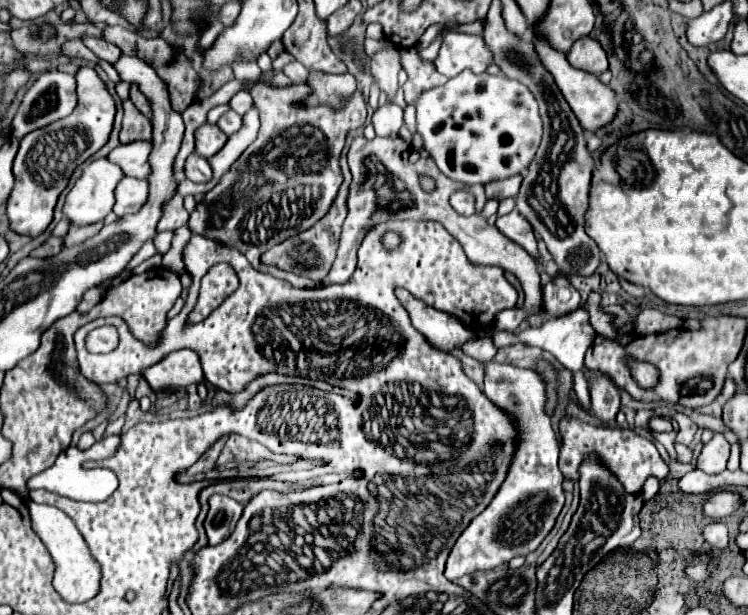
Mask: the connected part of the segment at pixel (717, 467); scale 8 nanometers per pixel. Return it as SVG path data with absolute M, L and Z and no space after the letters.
M714 434L714 438L704 444L696 468L706 474L720 474L726 470L726 462L730 456L730 444L724 440L722 434Z

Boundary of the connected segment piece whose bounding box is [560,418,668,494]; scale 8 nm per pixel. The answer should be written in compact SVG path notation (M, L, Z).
M564 418L560 422L560 434L562 434L562 446L560 446L560 470L564 476L578 480L578 464L582 462L582 458L590 452L600 454L604 464L608 468L612 468L612 472L616 472L618 480L624 484L624 488L628 492L640 492L644 480L654 474L658 480L666 478L668 474L668 466L666 462L660 458L656 446L643 438L638 436L632 429L614 428L614 426L594 426L594 424L586 424L580 420L570 420Z

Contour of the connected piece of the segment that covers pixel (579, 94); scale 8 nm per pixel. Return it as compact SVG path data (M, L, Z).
M534 36L532 42L536 44L536 52L538 52L542 64L552 72L552 76L554 76L558 88L562 90L566 102L570 104L572 112L576 114L580 126L582 126L586 132L598 132L600 128L608 126L608 124L616 118L616 112L618 112L616 92L614 92L610 86L602 84L602 82L598 80L598 76L592 76L592 74L588 74L588 72L584 72L584 70L578 70L578 68L572 68L572 66L568 64L566 56L560 54L560 52L556 52L556 50L552 50L552 48L548 48L548 44L544 44L544 40L540 40L540 38Z

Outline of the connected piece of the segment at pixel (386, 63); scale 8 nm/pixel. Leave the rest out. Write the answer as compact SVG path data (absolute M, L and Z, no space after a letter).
M388 48L384 52L378 52L370 58L370 72L376 78L380 90L388 96L392 102L398 92L398 72L400 72L400 58L396 48Z

